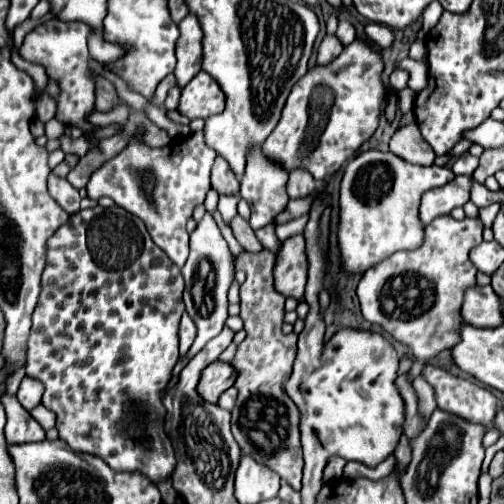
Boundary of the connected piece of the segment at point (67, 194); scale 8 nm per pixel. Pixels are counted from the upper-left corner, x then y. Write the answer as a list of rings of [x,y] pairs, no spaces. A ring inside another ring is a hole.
[[[50,175],[48,177],[48,191],[50,191],[52,199],[56,203],[60,203],[60,207],[66,213],[72,215],[72,213],[80,211],[80,195],[78,195],[78,189],[74,189],[66,179],[60,179],[60,177]]]

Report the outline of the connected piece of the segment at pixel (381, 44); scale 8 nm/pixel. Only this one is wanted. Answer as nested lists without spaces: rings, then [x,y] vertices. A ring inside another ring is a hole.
[[[368,23],[366,27],[364,27],[364,33],[366,33],[366,37],[378,47],[378,49],[390,49],[392,47],[392,43],[394,43],[394,33],[392,33],[392,29],[388,29],[388,27],[384,27],[384,25],[380,25],[380,23]]]

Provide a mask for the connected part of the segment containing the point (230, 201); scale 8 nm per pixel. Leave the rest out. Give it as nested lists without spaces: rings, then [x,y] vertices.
[[[230,195],[230,197],[220,197],[218,211],[220,211],[222,221],[224,221],[226,225],[230,225],[230,221],[238,215],[238,213],[236,213],[236,203],[238,203],[238,197],[236,197],[236,195]]]

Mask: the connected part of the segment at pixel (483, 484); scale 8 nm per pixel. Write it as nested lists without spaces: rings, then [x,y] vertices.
[[[488,472],[481,473],[478,481],[478,493],[481,498],[489,498],[492,489],[493,478]]]

